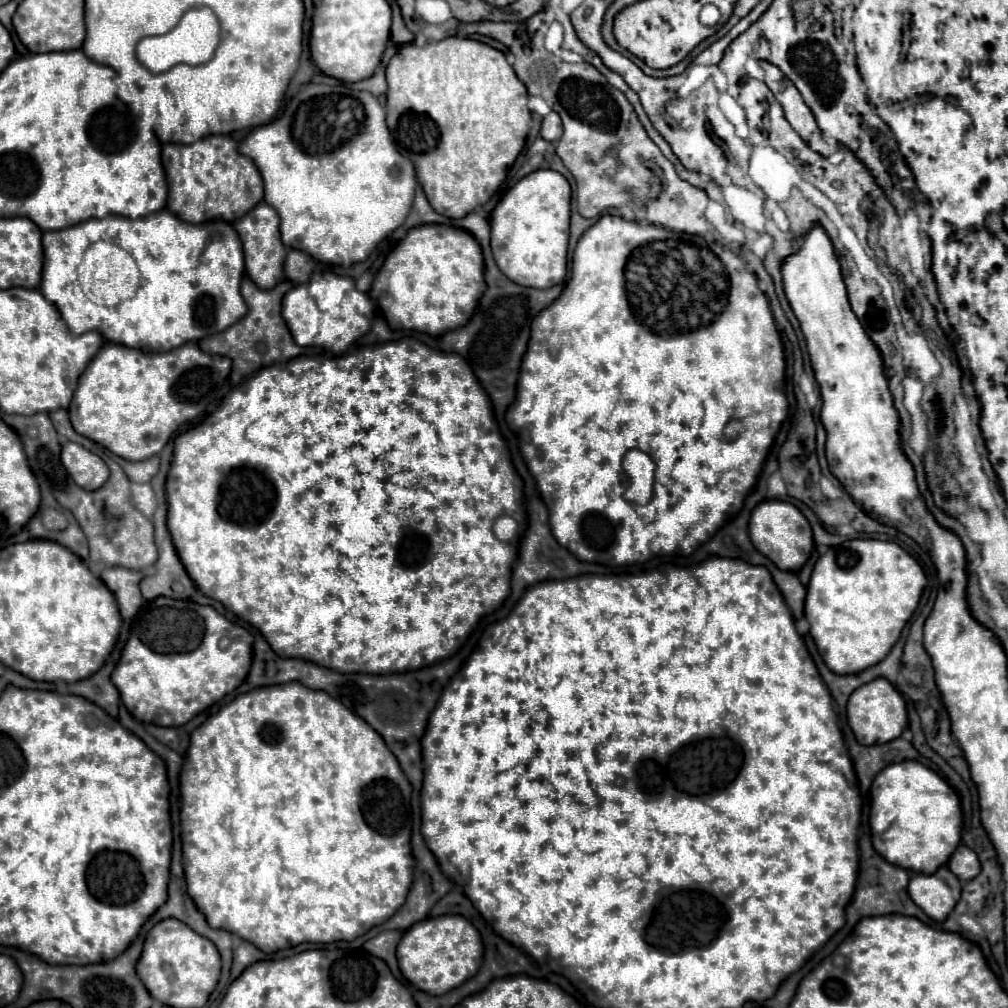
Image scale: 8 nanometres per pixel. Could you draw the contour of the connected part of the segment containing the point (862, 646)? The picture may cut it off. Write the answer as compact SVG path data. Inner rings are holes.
M851 539L819 557L807 587L805 617L811 625L811 635L827 667L839 675L853 675L885 659L885 655L897 643L905 623L917 609L925 585L927 579L919 563L897 543L891 541Z

